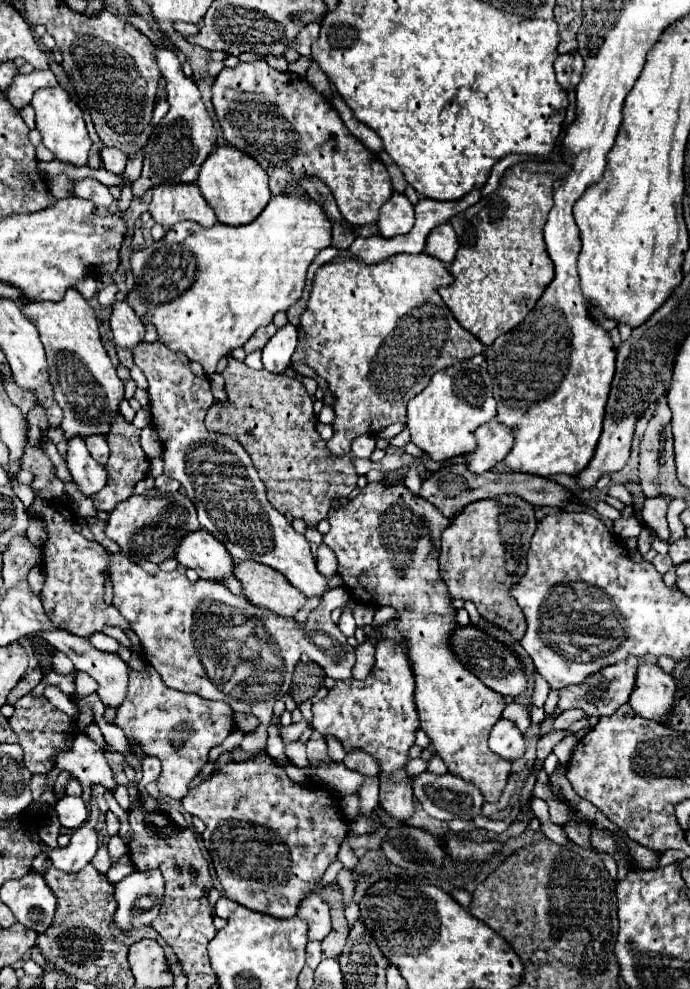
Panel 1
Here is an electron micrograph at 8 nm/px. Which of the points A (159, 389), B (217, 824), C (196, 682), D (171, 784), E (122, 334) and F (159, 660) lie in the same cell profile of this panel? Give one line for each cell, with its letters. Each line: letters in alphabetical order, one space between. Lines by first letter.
A
B
C F
D
E

